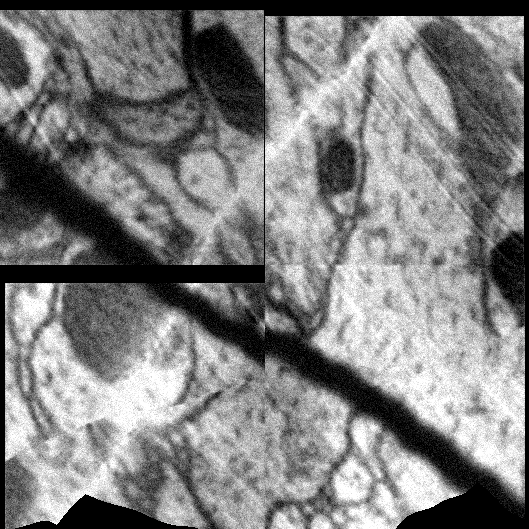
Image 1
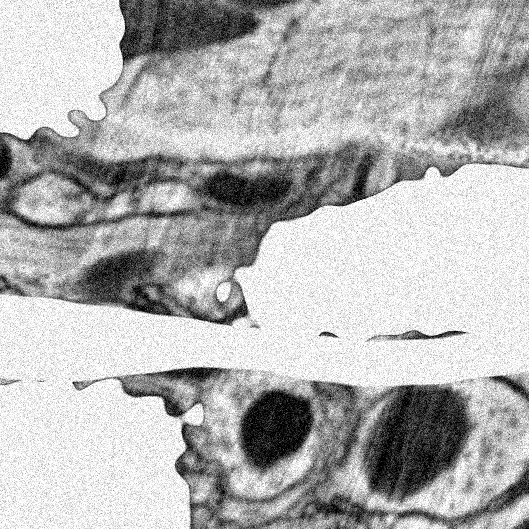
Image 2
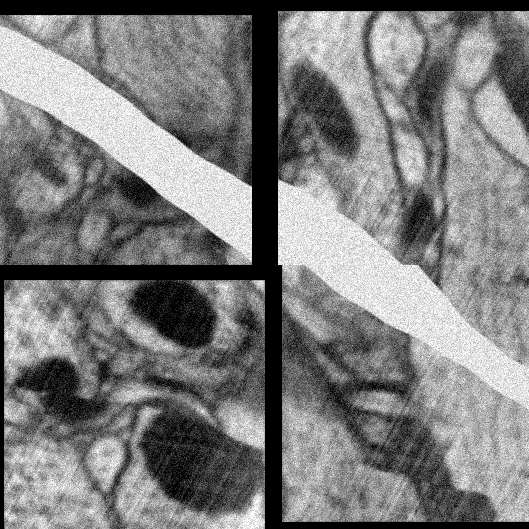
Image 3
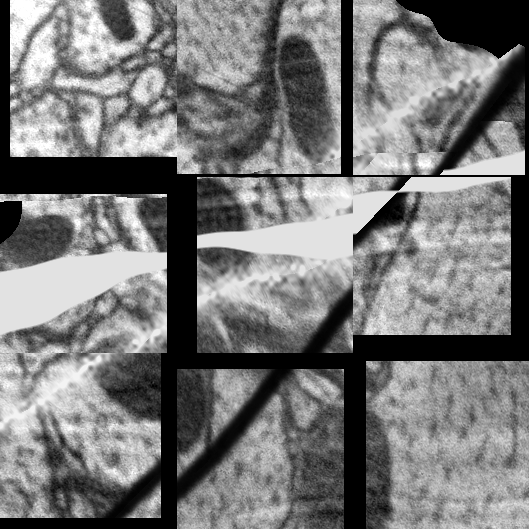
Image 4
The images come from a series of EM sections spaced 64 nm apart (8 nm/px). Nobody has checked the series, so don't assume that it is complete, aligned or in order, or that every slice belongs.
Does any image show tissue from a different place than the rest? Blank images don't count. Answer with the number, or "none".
none

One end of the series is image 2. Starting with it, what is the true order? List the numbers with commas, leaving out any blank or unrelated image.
2, 3, 4, 1

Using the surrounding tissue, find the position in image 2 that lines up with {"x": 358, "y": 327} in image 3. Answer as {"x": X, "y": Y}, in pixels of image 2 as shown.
{"x": 292, "y": 205}

